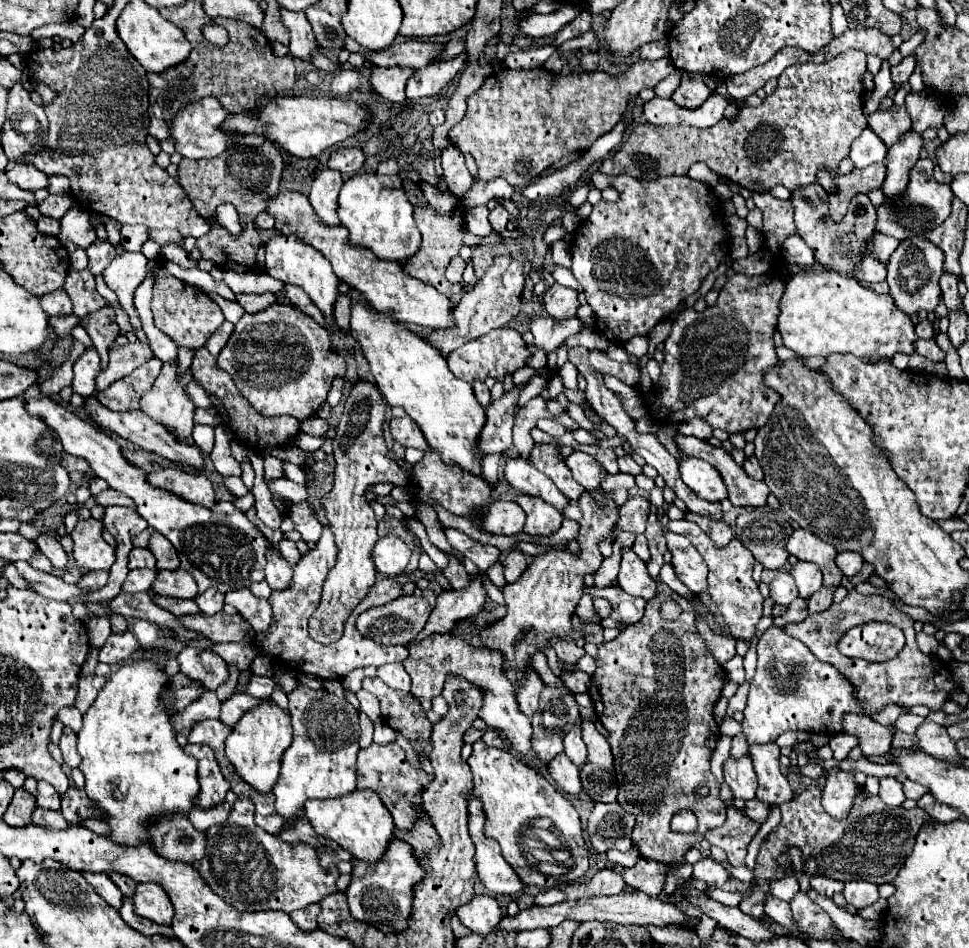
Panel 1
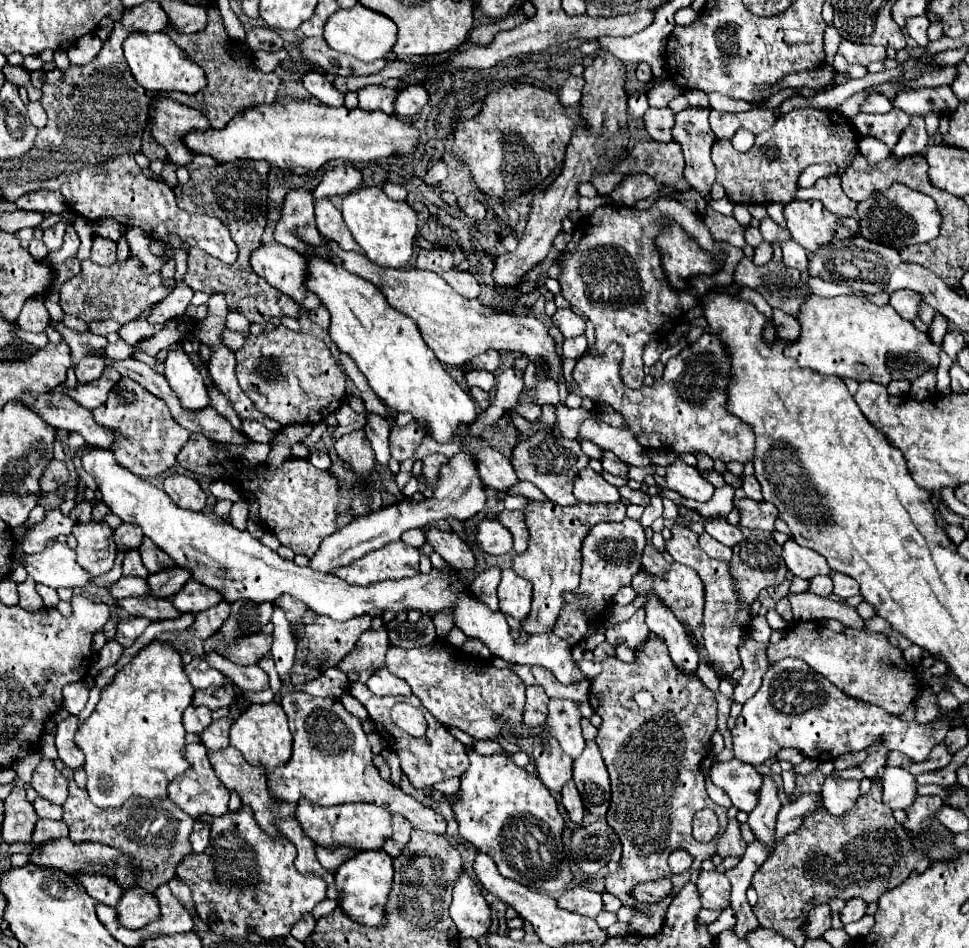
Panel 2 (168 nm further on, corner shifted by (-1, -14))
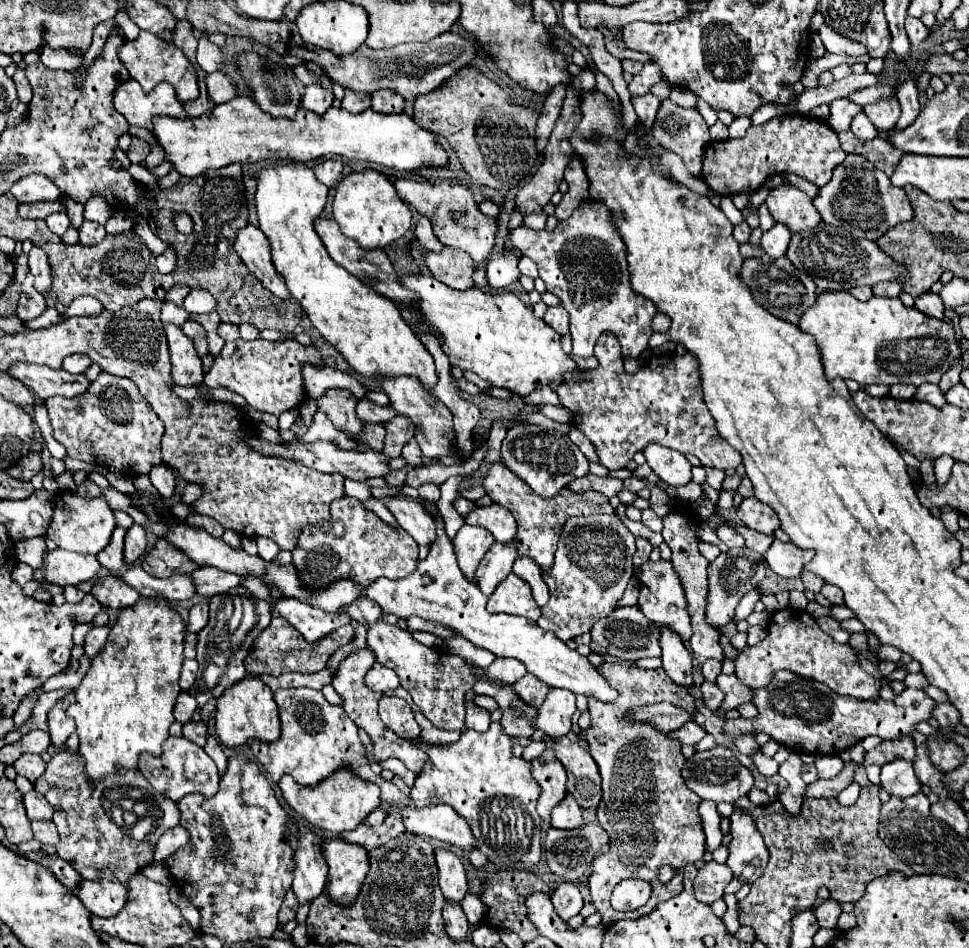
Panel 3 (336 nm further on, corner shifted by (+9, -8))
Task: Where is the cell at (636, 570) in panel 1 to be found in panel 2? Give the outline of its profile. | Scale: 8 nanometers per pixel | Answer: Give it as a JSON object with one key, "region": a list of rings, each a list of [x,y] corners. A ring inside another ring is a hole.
{"region":[[[646,596],[644,610],[646,610],[646,624],[650,632],[664,640],[674,666],[682,674],[696,674],[700,654],[692,646],[690,636],[686,634],[684,626],[678,624],[674,614],[668,608],[662,608],[662,604],[654,600],[654,596]]]}

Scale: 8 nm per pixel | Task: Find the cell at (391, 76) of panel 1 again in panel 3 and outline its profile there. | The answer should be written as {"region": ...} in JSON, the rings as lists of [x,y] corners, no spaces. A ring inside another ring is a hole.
{"region":[[[346,90],[346,96],[342,100],[342,108],[358,114],[358,112],[364,112],[366,108],[370,108],[370,100],[372,100],[370,94],[360,94],[358,90]]]}

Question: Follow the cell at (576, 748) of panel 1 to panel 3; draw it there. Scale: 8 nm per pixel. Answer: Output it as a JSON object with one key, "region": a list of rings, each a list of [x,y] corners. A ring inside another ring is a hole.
{"region":[[[552,690],[548,692],[544,704],[540,706],[540,714],[536,714],[534,730],[544,732],[550,738],[566,736],[572,728],[572,714],[576,712],[576,698],[568,690]]]}

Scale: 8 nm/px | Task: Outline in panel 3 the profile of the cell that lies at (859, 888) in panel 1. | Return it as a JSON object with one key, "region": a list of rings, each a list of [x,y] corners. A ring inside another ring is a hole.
{"region":[[[834,898],[822,902],[816,908],[816,920],[818,920],[818,924],[822,928],[836,928],[836,922],[838,922],[840,914],[842,914],[842,908],[840,908],[840,904]]]}

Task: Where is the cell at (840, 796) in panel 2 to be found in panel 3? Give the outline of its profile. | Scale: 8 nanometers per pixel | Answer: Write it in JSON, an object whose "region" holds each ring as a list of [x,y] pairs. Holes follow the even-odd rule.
{"region":[[[830,754],[830,756],[816,756],[816,768],[818,768],[818,778],[824,778],[824,780],[830,780],[834,776],[840,774],[840,770],[844,768],[842,760],[836,756],[836,754]]]}

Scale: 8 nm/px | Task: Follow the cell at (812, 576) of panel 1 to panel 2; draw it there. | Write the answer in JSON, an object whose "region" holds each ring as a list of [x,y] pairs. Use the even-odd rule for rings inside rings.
{"region":[[[816,576],[810,580],[810,592],[818,596],[830,596],[832,594],[832,578],[830,576]]]}

